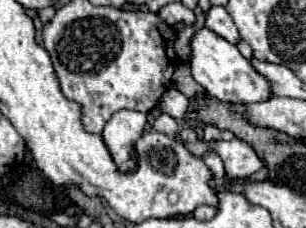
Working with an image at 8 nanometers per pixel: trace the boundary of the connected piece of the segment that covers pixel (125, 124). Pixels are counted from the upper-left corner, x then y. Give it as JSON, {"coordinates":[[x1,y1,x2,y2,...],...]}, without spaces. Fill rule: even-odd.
{"coordinates":[[120,110,106,124,102,138,122,172,134,170,136,162,132,158,132,144,142,136,146,126,146,114,136,110]]}

